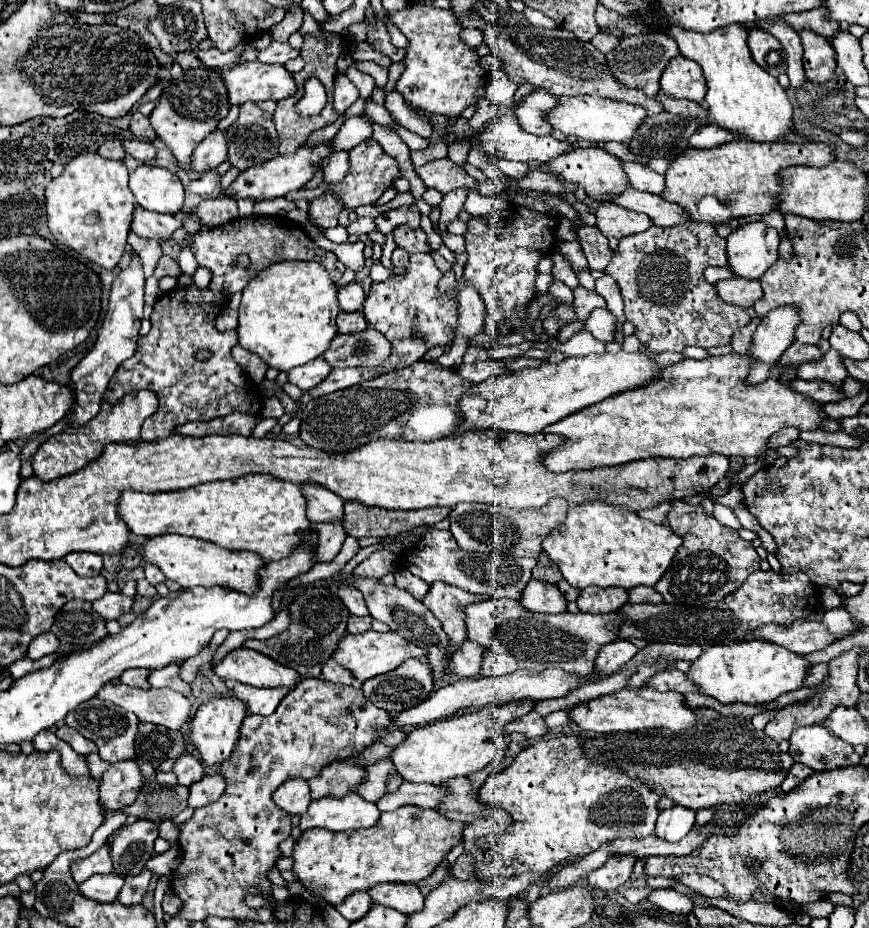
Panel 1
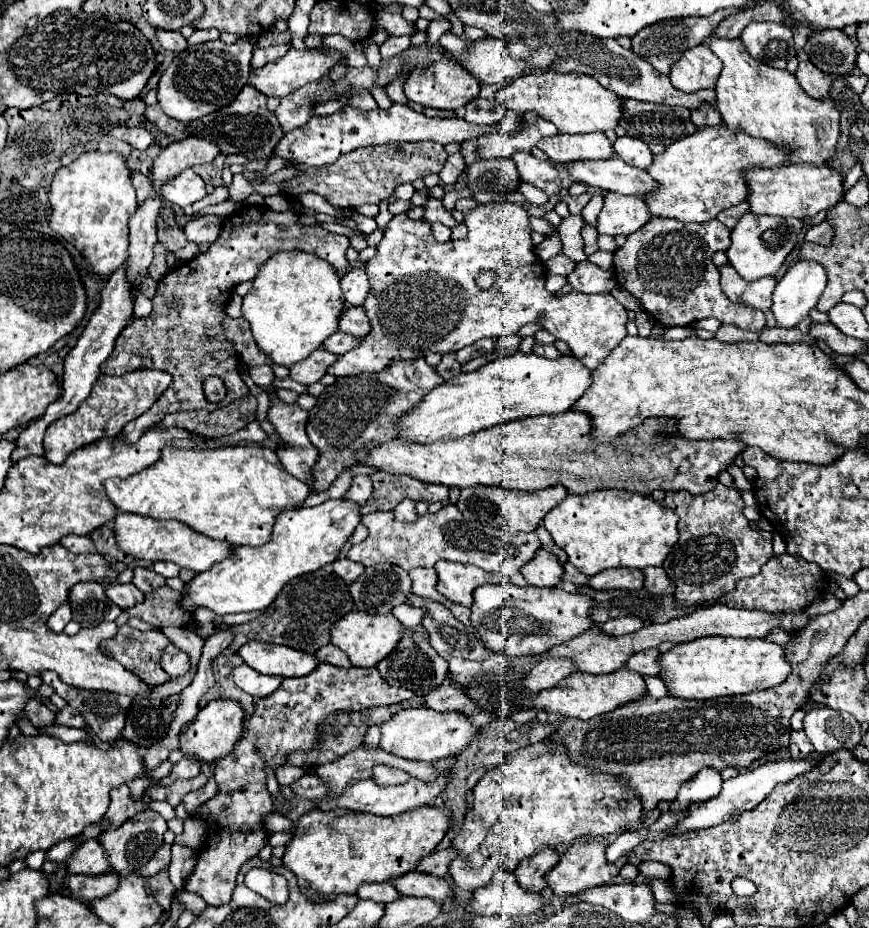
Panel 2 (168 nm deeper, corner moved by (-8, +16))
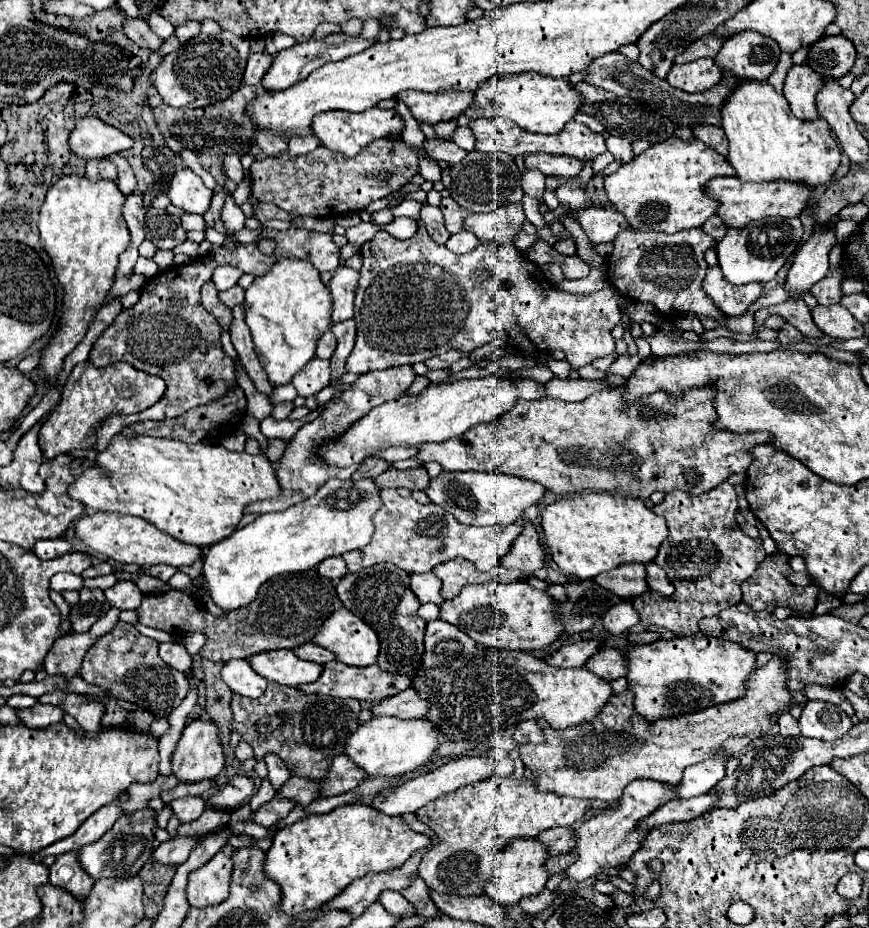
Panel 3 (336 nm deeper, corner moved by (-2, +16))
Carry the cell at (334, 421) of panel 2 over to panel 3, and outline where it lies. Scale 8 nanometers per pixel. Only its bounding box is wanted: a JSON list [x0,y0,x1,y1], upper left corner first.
[245,366,417,514]

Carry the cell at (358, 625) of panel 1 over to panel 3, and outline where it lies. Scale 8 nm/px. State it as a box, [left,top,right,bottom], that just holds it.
[337,564,427,678]

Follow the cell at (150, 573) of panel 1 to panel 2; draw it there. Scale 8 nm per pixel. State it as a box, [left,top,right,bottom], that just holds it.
[153,562,179,578]

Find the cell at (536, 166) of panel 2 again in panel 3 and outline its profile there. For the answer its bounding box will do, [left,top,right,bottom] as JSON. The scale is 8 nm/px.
[521,170,545,198]

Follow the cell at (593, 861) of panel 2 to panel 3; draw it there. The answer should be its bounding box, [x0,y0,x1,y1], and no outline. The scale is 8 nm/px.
[565,780,677,882]

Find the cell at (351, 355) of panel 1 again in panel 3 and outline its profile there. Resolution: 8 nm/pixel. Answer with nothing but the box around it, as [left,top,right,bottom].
[317,332,337,358]

